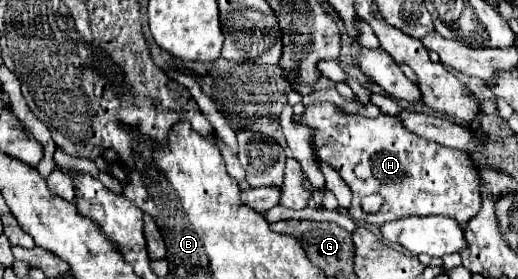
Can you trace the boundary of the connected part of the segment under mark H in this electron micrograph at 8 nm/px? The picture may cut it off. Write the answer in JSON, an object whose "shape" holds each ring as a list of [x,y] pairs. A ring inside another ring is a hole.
{"shape":[[[329,102],[309,104],[307,112],[301,118],[295,116],[295,120],[311,126],[315,130],[315,136],[313,136],[315,156],[321,158],[323,162],[331,164],[339,172],[339,176],[345,180],[345,184],[351,188],[353,200],[351,200],[349,214],[353,220],[381,226],[381,224],[411,218],[411,216],[443,214],[443,216],[455,218],[463,226],[463,224],[467,224],[467,220],[471,220],[471,216],[477,216],[477,212],[481,208],[479,170],[469,152],[447,148],[433,140],[425,140],[425,138],[417,136],[415,132],[409,132],[403,126],[403,122],[397,120],[397,116],[379,114],[377,118],[367,118],[361,114],[343,114]],[[371,194],[379,194],[383,198],[383,206],[375,214],[365,212],[361,208],[361,200]]]}

